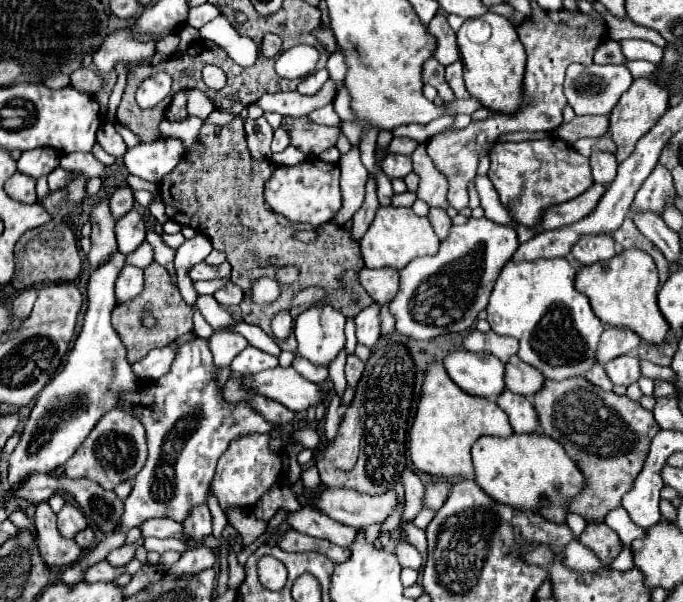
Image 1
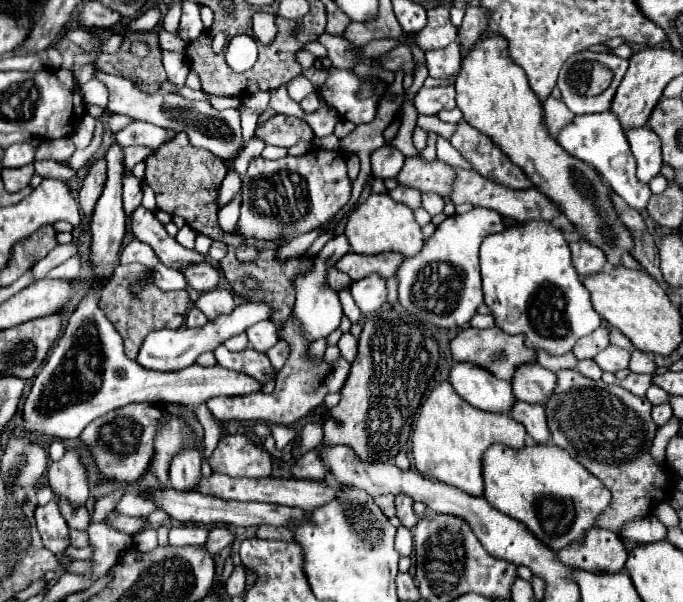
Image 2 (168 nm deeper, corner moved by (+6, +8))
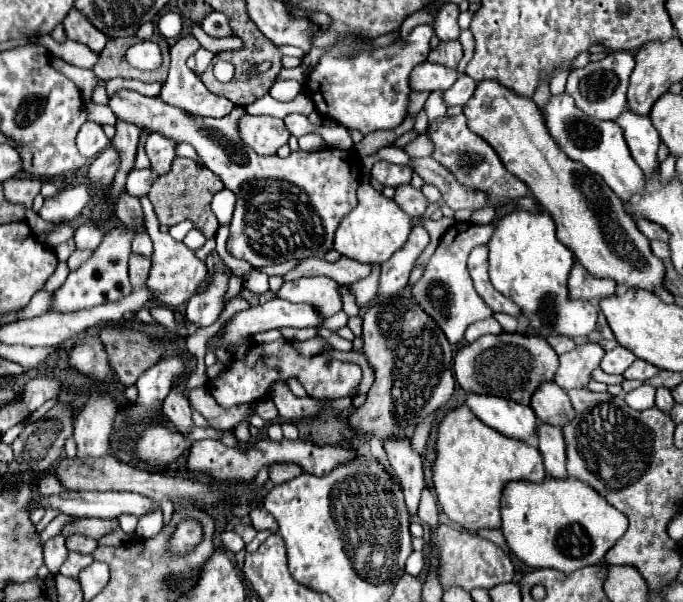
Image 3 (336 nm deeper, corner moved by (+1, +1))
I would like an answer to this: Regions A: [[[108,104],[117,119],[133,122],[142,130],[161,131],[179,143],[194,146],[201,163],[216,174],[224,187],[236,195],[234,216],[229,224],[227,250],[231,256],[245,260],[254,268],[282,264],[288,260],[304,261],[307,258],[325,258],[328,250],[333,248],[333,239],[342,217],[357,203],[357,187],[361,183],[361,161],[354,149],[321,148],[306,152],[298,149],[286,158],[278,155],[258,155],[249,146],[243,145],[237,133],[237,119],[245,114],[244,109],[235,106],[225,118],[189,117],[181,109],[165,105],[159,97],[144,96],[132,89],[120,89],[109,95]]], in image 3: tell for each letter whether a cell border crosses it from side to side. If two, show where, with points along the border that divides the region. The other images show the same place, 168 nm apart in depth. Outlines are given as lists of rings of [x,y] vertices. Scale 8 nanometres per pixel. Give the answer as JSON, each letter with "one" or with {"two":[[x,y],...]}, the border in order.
{"A":"one"}

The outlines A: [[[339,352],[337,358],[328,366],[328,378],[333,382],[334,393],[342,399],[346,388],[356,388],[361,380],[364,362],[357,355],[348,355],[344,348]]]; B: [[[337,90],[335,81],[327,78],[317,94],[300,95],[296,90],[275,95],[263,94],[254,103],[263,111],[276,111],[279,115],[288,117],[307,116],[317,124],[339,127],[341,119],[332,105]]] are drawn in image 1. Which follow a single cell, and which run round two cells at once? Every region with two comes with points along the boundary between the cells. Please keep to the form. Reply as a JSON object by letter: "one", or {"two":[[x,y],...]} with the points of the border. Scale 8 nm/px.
{"A":{"two":[[348,355],[344,365],[344,376],[348,385]]},"B":{"two":[[331,103],[328,102],[313,108],[306,115]]}}

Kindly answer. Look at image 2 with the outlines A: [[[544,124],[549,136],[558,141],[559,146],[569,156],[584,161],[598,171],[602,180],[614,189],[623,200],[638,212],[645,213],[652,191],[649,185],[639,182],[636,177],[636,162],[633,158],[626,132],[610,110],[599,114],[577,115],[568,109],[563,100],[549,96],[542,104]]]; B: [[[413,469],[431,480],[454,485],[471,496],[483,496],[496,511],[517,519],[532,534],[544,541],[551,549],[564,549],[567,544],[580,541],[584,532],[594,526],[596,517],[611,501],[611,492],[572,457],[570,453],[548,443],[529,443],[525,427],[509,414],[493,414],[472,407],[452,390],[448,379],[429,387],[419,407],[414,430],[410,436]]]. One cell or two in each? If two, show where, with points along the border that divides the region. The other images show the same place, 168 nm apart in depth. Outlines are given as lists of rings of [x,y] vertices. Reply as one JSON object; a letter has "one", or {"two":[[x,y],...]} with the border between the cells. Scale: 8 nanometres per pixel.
{"A":{"two":[[575,116],[557,135],[556,139]]},"B":{"two":[[527,441],[518,448],[502,442],[493,442],[483,452],[483,495]]}}

